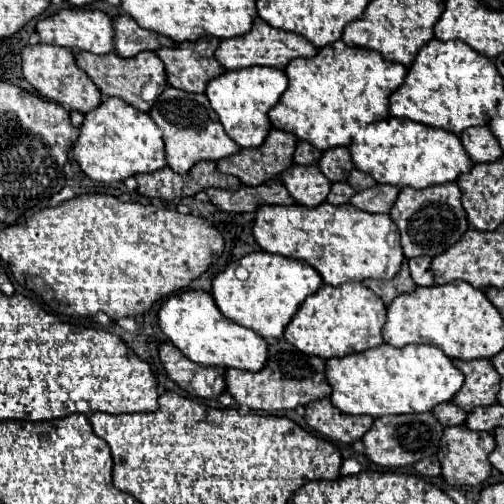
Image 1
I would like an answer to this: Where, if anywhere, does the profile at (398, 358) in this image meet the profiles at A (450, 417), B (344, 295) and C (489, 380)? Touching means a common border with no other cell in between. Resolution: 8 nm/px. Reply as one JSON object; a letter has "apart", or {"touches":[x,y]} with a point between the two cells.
{"A":{"touches":[440,403]},"B":{"touches":[354,351]},"C":{"touches":[463,378]}}

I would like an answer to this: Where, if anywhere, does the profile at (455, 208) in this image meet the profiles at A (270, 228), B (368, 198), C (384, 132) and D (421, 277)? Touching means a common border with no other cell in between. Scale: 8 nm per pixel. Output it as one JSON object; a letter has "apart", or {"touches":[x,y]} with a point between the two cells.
{"A":{"touches":[398,234]},"B":{"touches":[394,201]},"C":{"touches":[426,187]},"D":{"touches":[421,255]}}

